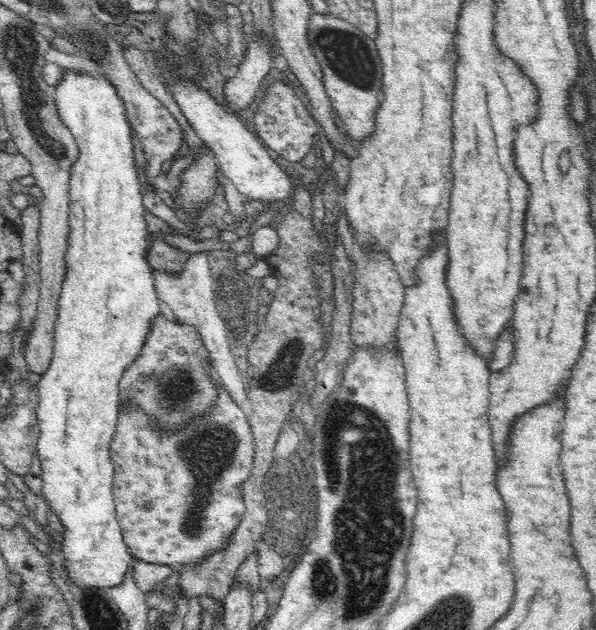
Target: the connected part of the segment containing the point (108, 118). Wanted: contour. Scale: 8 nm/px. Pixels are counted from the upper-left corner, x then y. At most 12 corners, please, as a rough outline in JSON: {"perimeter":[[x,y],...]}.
{"perimeter":[[54,93],[80,158],[40,381],[44,497],[81,586],[132,557],[112,496],[119,384],[162,310],[131,124]]}

